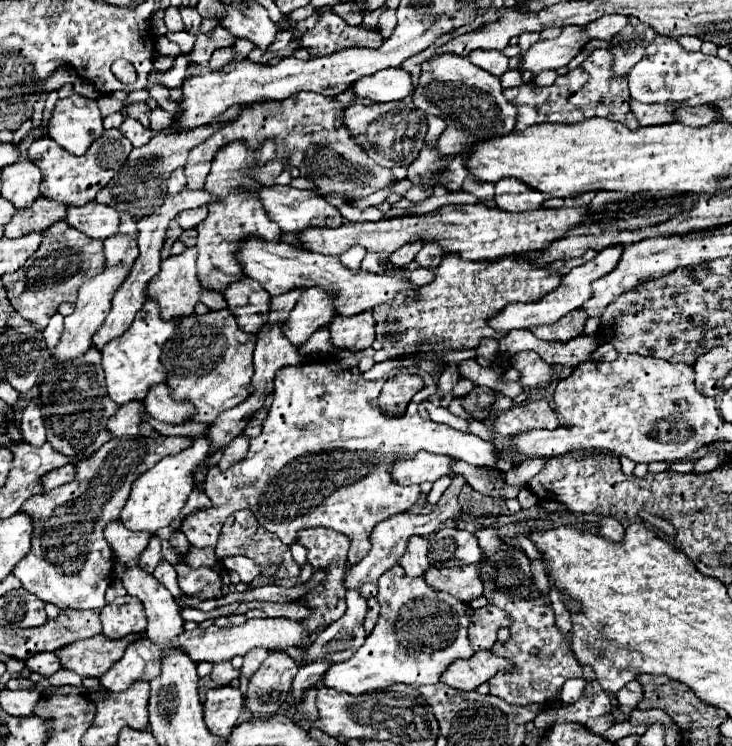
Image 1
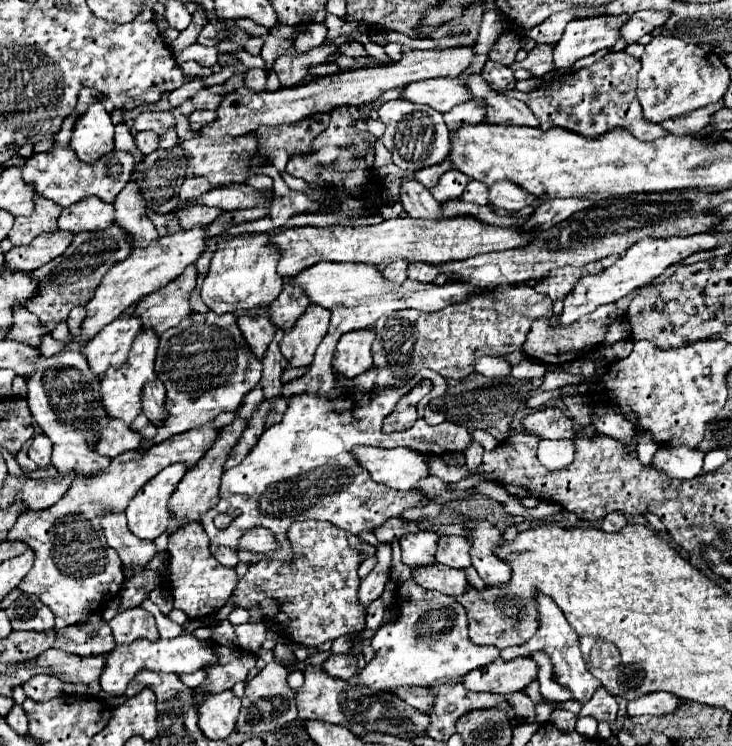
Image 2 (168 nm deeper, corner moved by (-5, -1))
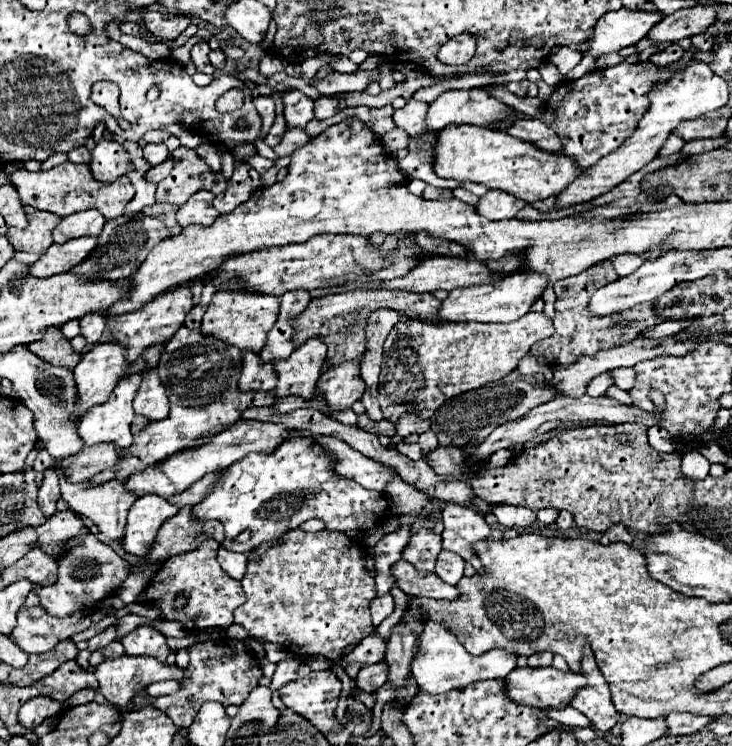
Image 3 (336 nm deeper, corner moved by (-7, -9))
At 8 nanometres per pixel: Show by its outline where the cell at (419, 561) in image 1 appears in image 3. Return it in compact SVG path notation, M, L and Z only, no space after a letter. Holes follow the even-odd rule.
M419 529L403 551L403 559L419 571L433 571L435 559L441 553L441 537L433 529Z

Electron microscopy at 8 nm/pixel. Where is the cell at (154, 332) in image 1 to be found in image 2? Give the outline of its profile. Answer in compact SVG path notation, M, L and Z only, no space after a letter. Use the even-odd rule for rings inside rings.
M141 329L133 341L133 349L127 357L127 361L121 367L107 369L105 375L101 377L101 401L103 407L107 409L107 415L119 417L125 423L131 423L139 413L141 413L141 391L143 385L151 379L155 379L153 371L153 361L159 345L159 335L153 329Z

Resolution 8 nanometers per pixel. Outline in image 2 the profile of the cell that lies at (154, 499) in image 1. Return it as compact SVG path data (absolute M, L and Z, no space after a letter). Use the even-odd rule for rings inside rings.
M173 463L165 467L157 477L147 481L139 495L129 501L125 509L129 531L139 539L157 539L173 521L173 513L169 509L169 499L185 475L185 463Z

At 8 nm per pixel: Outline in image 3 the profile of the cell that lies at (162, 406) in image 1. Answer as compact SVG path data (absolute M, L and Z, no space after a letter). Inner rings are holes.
M155 371L147 373L147 377L143 377L139 391L135 395L133 401L135 413L149 417L151 421L161 421L169 415L169 399L165 393L165 387L161 385L161 379L157 377Z

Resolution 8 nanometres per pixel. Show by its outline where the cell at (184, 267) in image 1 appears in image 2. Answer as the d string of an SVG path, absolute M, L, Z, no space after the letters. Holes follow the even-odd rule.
M193 263L177 279L145 295L135 307L135 315L141 317L143 327L153 327L161 335L187 319L191 315L189 295L195 289L195 281L197 267Z

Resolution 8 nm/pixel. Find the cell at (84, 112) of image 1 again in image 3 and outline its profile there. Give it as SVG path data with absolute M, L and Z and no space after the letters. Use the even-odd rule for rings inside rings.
M101 139L93 149L91 159L91 173L101 183L113 183L117 177L133 171L133 163L129 153L123 149L123 145Z

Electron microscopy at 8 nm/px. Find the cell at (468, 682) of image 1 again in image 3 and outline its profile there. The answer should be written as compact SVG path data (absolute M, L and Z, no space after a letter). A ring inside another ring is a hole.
M555 667L513 669L505 681L509 681L509 697L513 697L513 701L539 709L563 709L571 705L577 689L585 687L583 675Z

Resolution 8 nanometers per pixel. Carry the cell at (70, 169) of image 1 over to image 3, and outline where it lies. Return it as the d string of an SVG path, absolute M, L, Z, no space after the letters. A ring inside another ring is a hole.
M71 161L57 165L51 171L31 173L27 169L17 169L9 175L9 181L19 191L23 205L31 205L39 211L51 211L59 217L67 217L67 215L73 215L73 213L85 211L85 209L97 209L105 219L117 219L125 213L125 205L135 195L135 189L129 181L127 181L127 185L123 185L121 179L117 179L115 183L109 183L109 185L101 185L97 179L93 179L87 165L77 165Z

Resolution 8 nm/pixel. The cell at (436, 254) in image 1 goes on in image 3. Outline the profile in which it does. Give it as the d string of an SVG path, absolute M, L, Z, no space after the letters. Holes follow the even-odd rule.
M353 289L353 291L345 291L339 295L325 295L319 299L313 299L307 309L297 315L291 321L293 327L293 337L291 343L297 347L301 347L307 339L311 337L319 337L327 343L327 361L329 365L341 365L345 361L355 361L357 365L363 363L363 355L365 355L365 327L369 323L369 313L377 311L377 309L393 309L399 311L403 315L411 315L415 313L419 317L419 321L425 323L443 323L439 319L439 309L441 309L441 301L437 301L431 293L401 293L401 291L367 291L367 289Z

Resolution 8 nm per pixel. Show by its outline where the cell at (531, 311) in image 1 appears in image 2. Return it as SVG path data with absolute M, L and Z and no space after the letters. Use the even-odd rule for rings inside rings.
M699 233L699 235L689 235L689 237L669 237L669 239L641 239L635 245L631 245L611 267L603 269L597 275L585 275L577 281L575 289L565 297L565 307L559 315L549 317L547 321L553 327L567 327L571 325L575 319L595 311L599 305L605 303L613 303L615 299L631 293L633 289L649 283L653 277L661 275L669 265L697 253L697 251L705 251L705 249L713 249L715 247L715 239L709 233Z

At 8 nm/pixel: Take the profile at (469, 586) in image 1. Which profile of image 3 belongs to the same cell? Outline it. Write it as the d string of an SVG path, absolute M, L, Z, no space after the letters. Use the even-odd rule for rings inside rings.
M397 561L393 565L395 585L409 597L431 597L431 599L457 599L457 587L445 585L435 573L421 573L413 569L407 561Z

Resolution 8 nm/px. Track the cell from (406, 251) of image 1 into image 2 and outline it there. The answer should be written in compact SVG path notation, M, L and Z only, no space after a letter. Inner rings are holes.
M405 259L393 261L393 263L389 263L389 265L385 267L383 275L385 275L387 279L395 281L395 283L403 283L403 281L407 279L407 265L409 265L409 261L405 261Z

